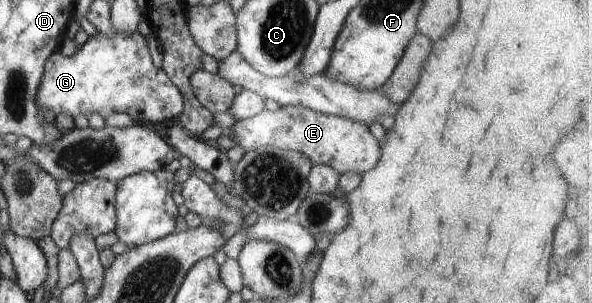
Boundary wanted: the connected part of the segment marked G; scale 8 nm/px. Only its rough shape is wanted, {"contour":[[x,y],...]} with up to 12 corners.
{"contour":[[98,31],[47,58],[36,105],[176,121],[184,99],[147,38]]}

